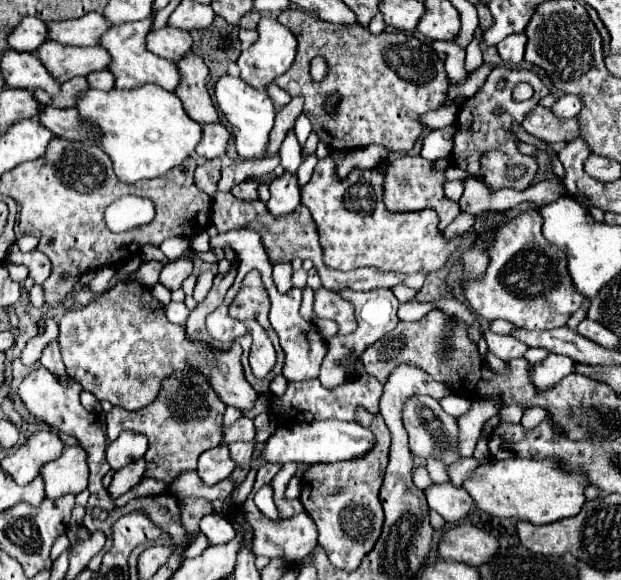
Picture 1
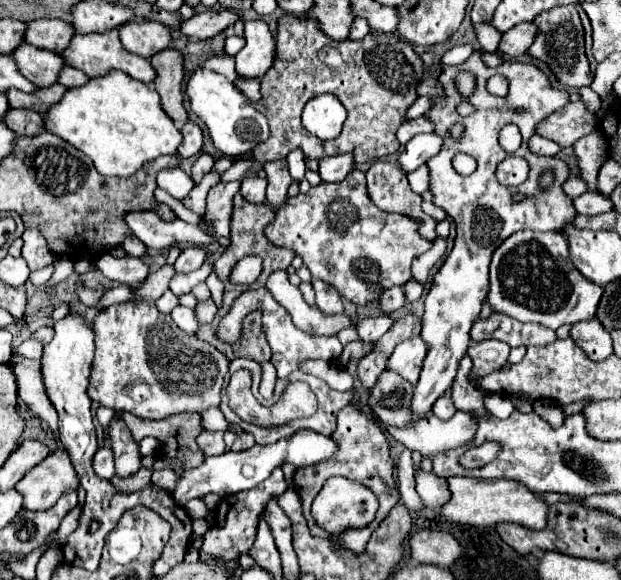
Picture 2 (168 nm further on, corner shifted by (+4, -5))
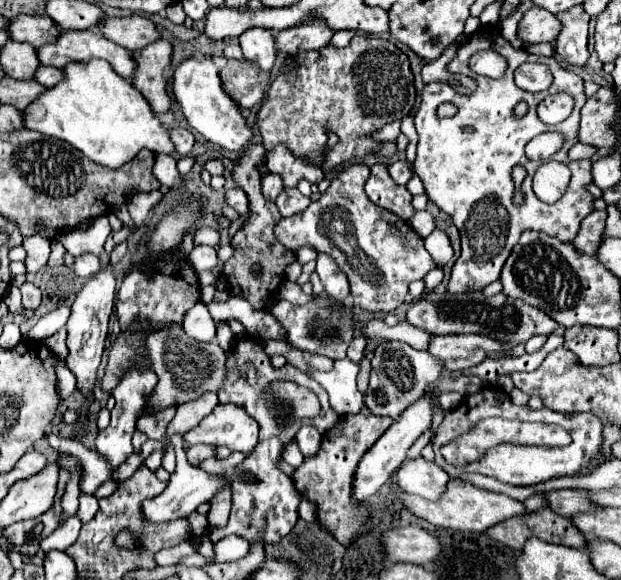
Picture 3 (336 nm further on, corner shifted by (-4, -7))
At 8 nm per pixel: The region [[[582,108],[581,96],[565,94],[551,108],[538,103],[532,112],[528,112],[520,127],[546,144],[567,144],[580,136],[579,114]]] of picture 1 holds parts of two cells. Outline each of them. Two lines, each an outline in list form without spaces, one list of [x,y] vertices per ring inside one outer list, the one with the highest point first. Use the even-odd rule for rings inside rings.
[[[565,94],[560,97],[553,107],[551,107],[552,113],[561,117],[562,119],[570,119],[577,117],[582,112],[583,102],[581,96],[576,94]]]
[[[537,104],[532,112],[521,123],[521,128],[536,139],[550,143],[570,143],[580,136],[579,116],[562,119],[552,113],[551,108]]]

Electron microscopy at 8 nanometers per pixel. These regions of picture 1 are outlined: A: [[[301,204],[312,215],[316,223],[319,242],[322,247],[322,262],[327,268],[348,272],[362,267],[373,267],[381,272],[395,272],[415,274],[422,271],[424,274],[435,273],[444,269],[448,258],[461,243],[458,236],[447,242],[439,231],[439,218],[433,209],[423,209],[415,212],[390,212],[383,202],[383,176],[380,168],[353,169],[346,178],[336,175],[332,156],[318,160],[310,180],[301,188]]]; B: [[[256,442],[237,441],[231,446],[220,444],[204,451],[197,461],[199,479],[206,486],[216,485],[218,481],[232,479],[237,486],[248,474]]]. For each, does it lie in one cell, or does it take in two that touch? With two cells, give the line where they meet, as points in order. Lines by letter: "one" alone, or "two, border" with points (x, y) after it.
A: one
B: two, border (230, 446), (229, 454), (236, 464), (232, 472), (232, 478)

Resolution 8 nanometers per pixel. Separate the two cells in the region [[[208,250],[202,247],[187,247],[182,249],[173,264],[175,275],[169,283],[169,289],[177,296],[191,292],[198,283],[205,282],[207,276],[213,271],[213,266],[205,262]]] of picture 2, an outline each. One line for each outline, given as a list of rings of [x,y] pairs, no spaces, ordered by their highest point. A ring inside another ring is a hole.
[[[192,245],[182,249],[182,254],[178,256],[176,263],[173,264],[175,274],[189,274],[189,272],[195,272],[195,270],[201,268],[209,256],[207,251],[202,247],[193,247]]]
[[[205,262],[201,268],[189,274],[175,274],[170,280],[169,289],[177,296],[191,292],[198,283],[205,282],[207,276],[213,271],[213,266]]]

